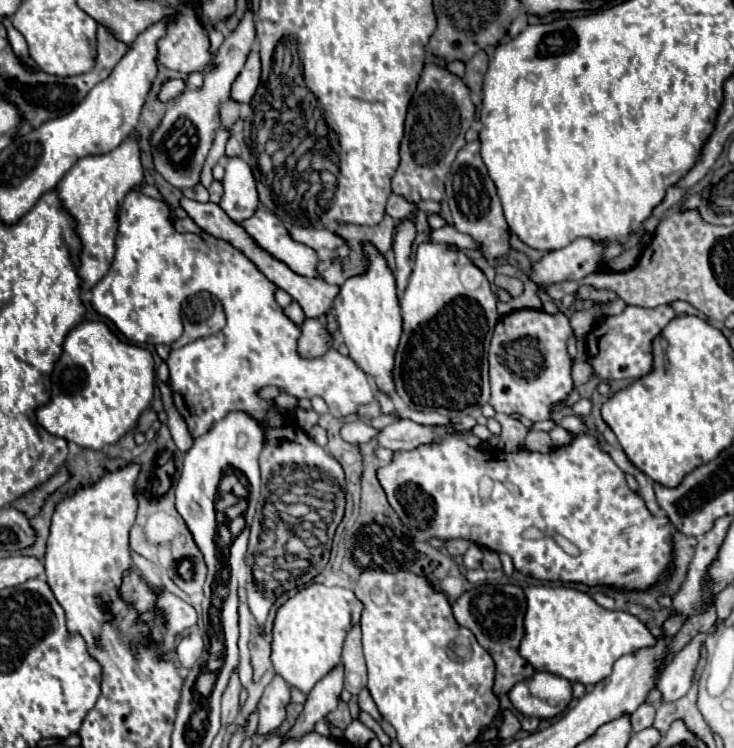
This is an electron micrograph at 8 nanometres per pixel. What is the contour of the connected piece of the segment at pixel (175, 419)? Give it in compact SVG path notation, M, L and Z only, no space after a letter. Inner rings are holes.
M160 382L160 392L162 392L164 408L166 408L166 412L168 412L168 428L170 428L170 432L172 432L172 438L174 438L176 446L178 446L182 452L186 452L186 450L192 446L192 436L190 436L190 432L188 432L188 426L186 426L184 418L178 414L178 410L174 408L174 404L172 404L172 392L170 392L170 388Z

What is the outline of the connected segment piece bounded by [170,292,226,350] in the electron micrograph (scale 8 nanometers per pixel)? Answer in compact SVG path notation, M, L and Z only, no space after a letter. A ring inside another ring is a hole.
M208 292L196 294L182 304L182 320L184 320L184 334L170 346L172 350L182 348L192 340L216 334L226 324L220 300Z

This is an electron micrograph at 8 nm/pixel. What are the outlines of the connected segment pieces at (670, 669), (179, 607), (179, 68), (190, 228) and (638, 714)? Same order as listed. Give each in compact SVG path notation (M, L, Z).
M698 632L690 638L690 642L672 658L672 662L664 668L660 676L658 688L662 690L662 696L666 702L682 698L694 680L694 672L700 660L700 648L706 640L706 632Z
M164 592L158 598L158 608L164 610L164 620L166 620L166 636L174 638L176 634L180 634L182 630L190 628L196 624L196 610L184 602L182 598Z
M182 10L178 14L178 20L168 26L166 38L158 42L158 62L180 74L192 74L192 72L206 74L214 68L214 54L210 52L208 32L192 10Z
M189 217L184 219L176 219L174 226L180 233L200 233L202 231L201 228L198 227Z
M642 702L636 712L632 712L632 728L634 732L640 732L640 728L648 728L654 722L654 714L656 714L656 706L650 702Z

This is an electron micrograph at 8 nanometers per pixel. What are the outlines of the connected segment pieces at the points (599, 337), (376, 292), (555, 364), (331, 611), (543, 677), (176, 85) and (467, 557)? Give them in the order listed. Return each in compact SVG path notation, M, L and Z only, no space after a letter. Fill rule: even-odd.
M626 306L618 316L606 316L586 334L586 360L600 380L640 378L652 370L652 340L672 320L676 312L670 306L640 308Z
M370 242L362 244L364 256L368 258L368 270L348 278L342 286L338 296L334 298L334 314L340 324L340 338L348 346L352 360L374 378L376 386L386 392L392 392L392 364L394 354L398 348L398 340L402 334L402 316L400 304L396 298L396 284L394 274L388 268L384 254L376 250Z
M524 308L524 310L514 310L506 316L500 316L500 320L494 328L492 342L490 342L490 388L492 388L490 406L496 412L526 416L532 422L548 420L552 414L552 408L556 404L564 402L570 396L570 392L574 390L574 382L570 376L574 362L566 348L570 336L574 336L574 330L564 312L548 314L544 310Z
M310 584L304 590L298 590L278 608L274 618L270 660L276 674L290 686L308 694L320 678L340 664L344 636L352 626L359 624L362 610L362 602L348 588Z
M536 672L510 690L510 702L524 716L554 718L566 710L572 700L572 684L550 672Z
M168 80L168 82L162 86L162 90L160 90L160 100L168 102L168 100L176 98L176 96L182 94L182 92L184 92L184 82L182 82L182 80Z
M472 544L466 554L464 554L464 568L470 570L470 568L480 568L482 564L482 546L478 544Z

